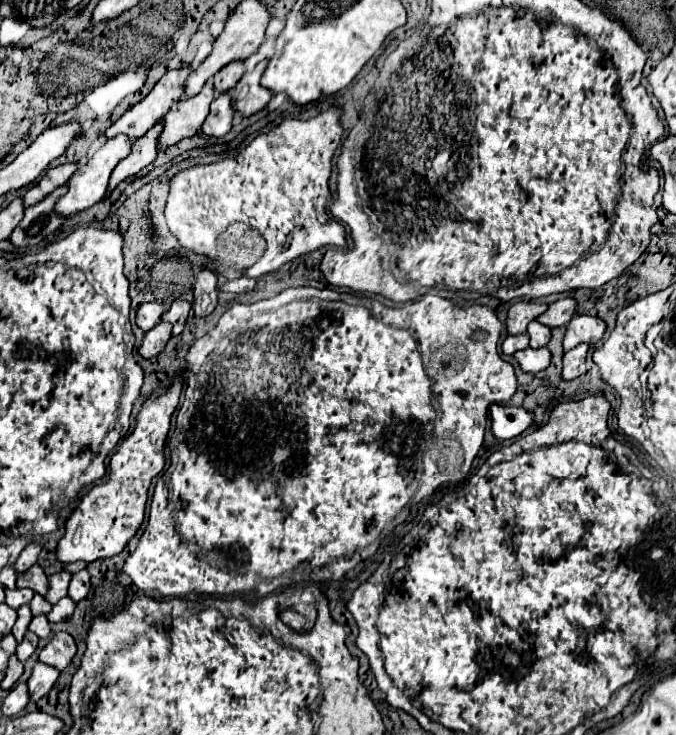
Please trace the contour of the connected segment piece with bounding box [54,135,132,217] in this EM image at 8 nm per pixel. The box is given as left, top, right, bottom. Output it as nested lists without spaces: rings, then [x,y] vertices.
[[[118,135],[118,137],[114,137],[114,139],[106,139],[106,141],[100,145],[100,149],[96,149],[96,153],[92,155],[92,159],[90,159],[84,167],[80,167],[80,169],[68,179],[68,191],[56,201],[54,213],[60,215],[60,217],[70,217],[70,215],[76,215],[78,211],[84,211],[84,209],[92,207],[94,203],[102,201],[112,169],[116,167],[116,163],[118,163],[120,159],[124,159],[124,157],[128,155],[130,147],[132,147],[132,141],[130,141],[126,135]]]

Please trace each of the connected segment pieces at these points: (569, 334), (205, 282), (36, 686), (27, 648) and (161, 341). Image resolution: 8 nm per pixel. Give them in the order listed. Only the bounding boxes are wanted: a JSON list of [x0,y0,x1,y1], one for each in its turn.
[[562,315,606,351],[194,269,218,317],[28,663,60,701],[16,637,36,663],[138,321,172,357]]

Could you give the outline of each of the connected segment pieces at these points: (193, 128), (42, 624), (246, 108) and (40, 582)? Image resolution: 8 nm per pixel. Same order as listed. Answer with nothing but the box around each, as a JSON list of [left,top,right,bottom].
[[158,83,216,149],[28,615,52,639],[232,61,272,117],[16,565,48,595]]

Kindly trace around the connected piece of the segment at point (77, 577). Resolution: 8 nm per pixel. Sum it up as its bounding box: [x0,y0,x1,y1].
[68,569,90,603]

